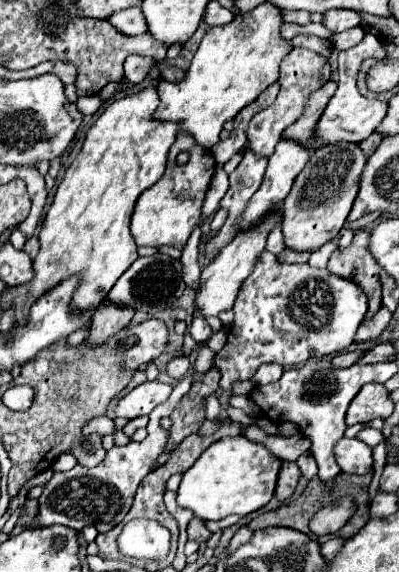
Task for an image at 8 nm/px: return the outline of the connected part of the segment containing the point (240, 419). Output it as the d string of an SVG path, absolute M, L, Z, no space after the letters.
M230 406L226 411L227 411L229 419L233 420L233 422L246 424L246 425L253 424L253 422L254 422L254 418L249 417L249 415L246 414L241 409Z

